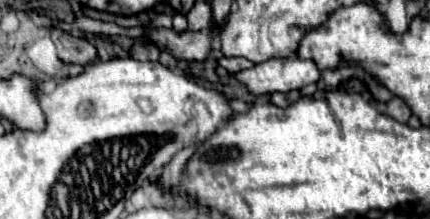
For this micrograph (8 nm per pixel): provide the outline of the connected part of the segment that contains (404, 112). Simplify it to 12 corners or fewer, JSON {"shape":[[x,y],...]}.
{"shape":[[401,97],[387,103],[389,117],[407,123],[411,117],[409,105]]}

